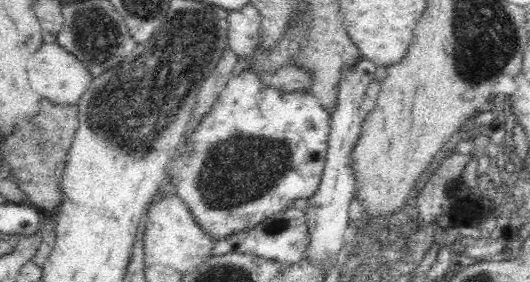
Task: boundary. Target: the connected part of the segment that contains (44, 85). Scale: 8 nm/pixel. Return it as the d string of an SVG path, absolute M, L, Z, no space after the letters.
M43 42L42 46L30 56L26 68L33 90L40 97L62 106L77 104L93 79L90 71L76 58L76 55L66 51L56 42L50 44Z

